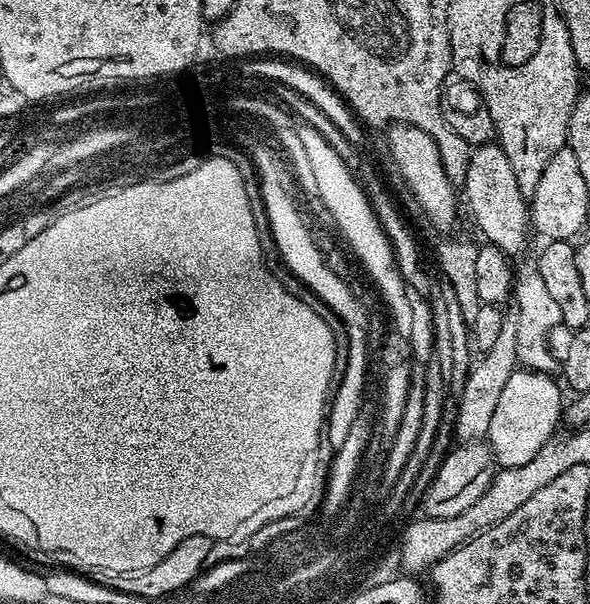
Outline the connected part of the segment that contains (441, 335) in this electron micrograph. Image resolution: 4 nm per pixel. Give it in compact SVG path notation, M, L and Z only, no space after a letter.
M302 114L297 119L312 128L316 128L316 132L320 132L320 136L324 136L324 140L328 140L328 144L332 144L332 148L340 156L340 160L344 160L344 164L352 172L354 179L362 185L367 198L370 199L370 205L374 207L374 213L377 214L378 221L382 224L382 229L386 231L386 236L390 239L390 245L394 247L394 261L398 264L398 271L402 273L402 279L407 286L416 288L416 292L420 292L420 296L424 296L424 300L432 312L434 350L451 350L451 331L448 329L447 306L444 304L443 293L440 292L438 286L439 283L422 267L422 262L418 259L418 246L414 243L409 228L402 223L402 218L398 215L398 210L394 207L394 202L390 199L390 194L386 191L381 176L374 171L372 163L366 162L365 156L362 155L363 151L359 147L353 146L348 141L348 136L344 136L344 132L340 132L340 128L336 128L336 124L332 124L332 120L328 120L328 116L322 117L322 120L314 120L314 118L308 118L308 116Z

